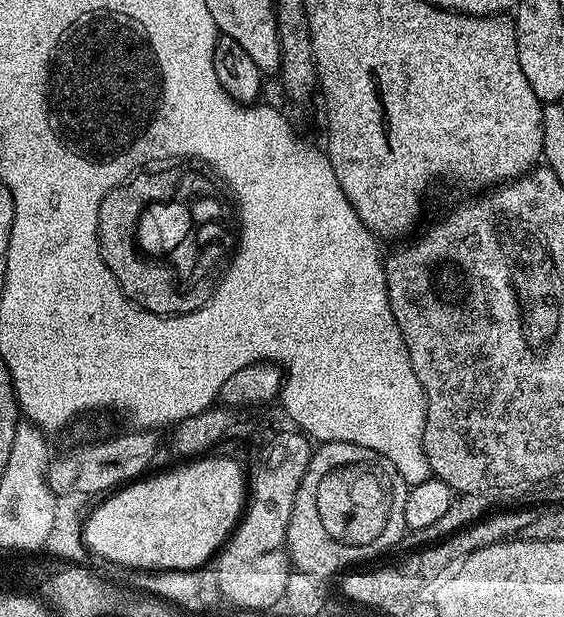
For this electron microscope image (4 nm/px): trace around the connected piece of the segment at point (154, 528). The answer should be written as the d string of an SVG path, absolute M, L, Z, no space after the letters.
M200 456L176 470L164 474L152 473L116 489L82 523L83 543L91 554L116 562L119 566L132 566L138 572L160 570L198 570L216 557L217 551L231 537L245 510L245 470L238 461L222 456Z

